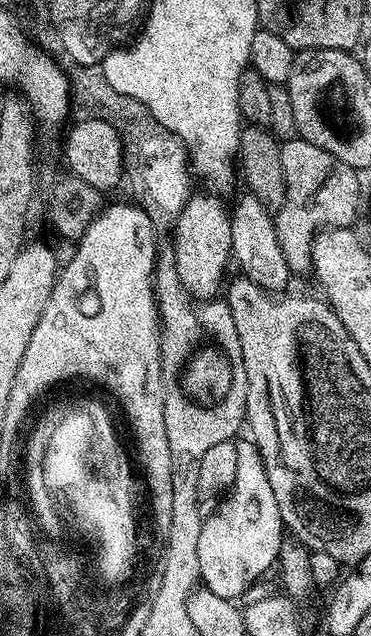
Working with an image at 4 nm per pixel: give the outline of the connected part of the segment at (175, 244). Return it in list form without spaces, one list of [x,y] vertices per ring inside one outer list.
[[[197,191],[188,198],[173,225],[171,247],[175,252],[175,270],[183,287],[200,301],[211,301],[224,286],[224,272],[232,258],[233,228],[227,204],[225,206],[217,193],[205,191]]]

